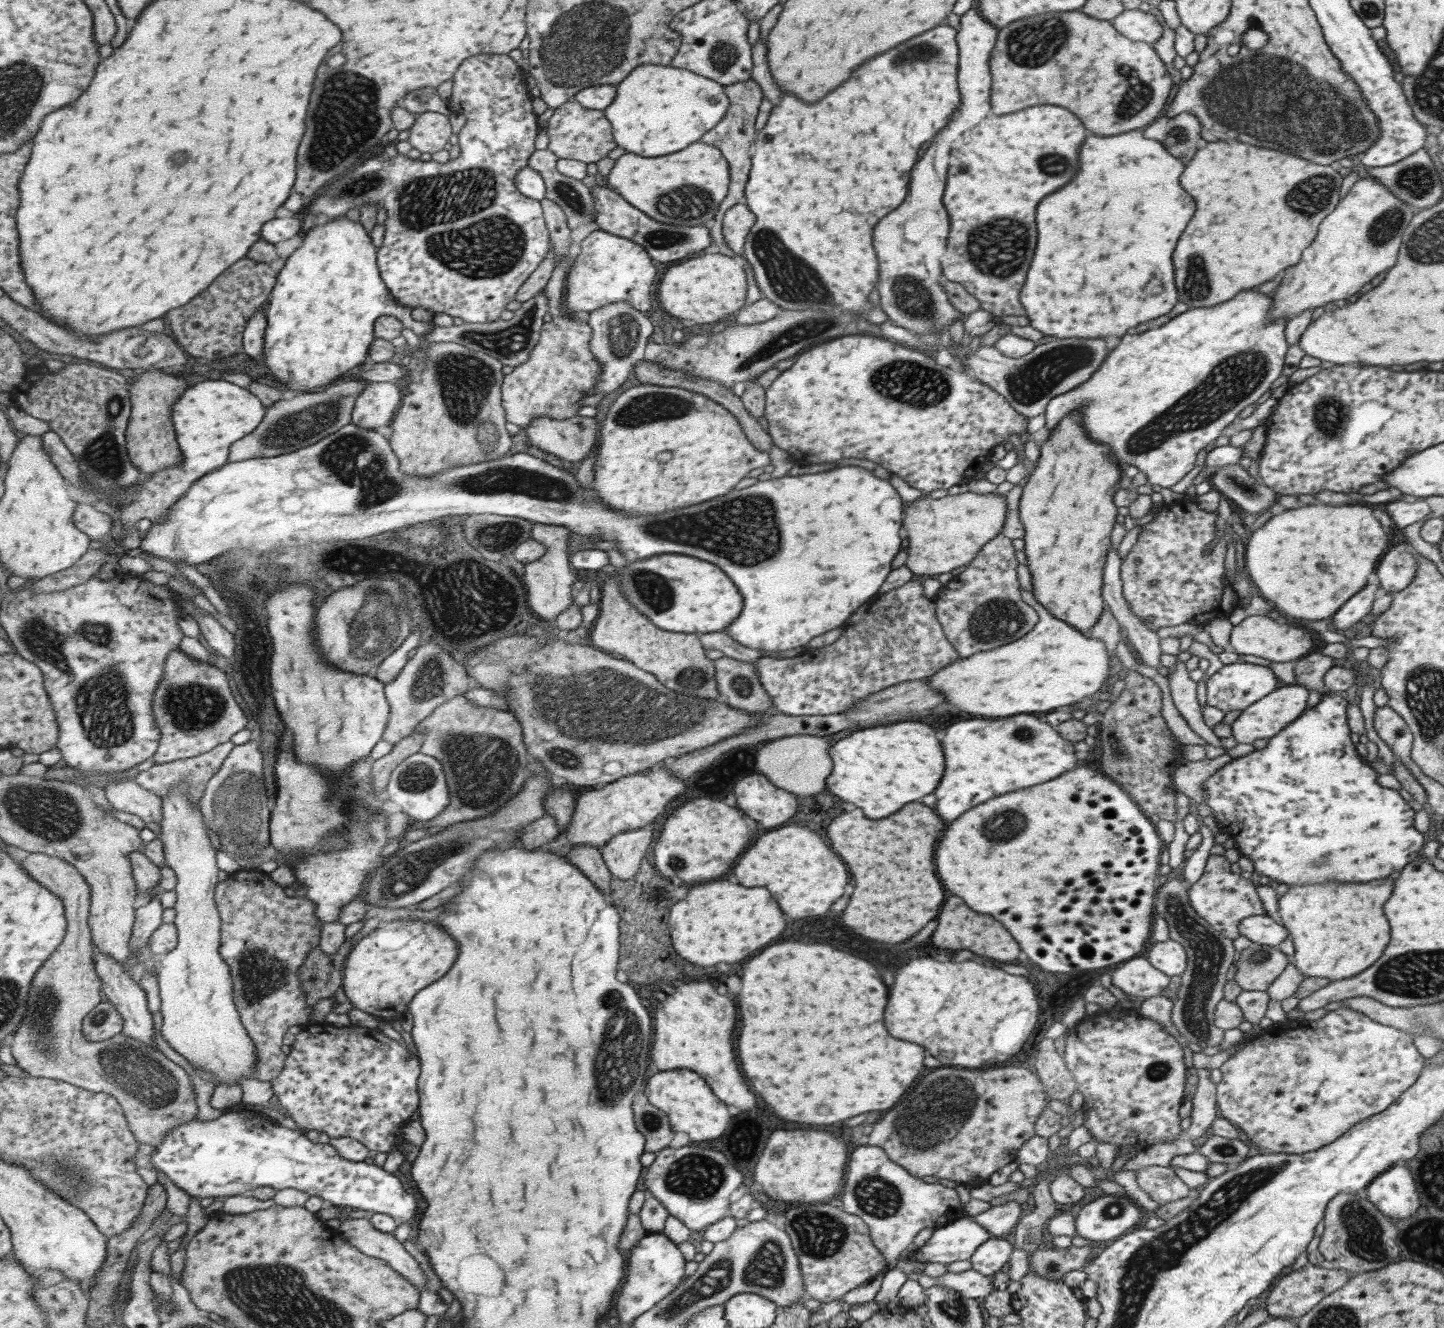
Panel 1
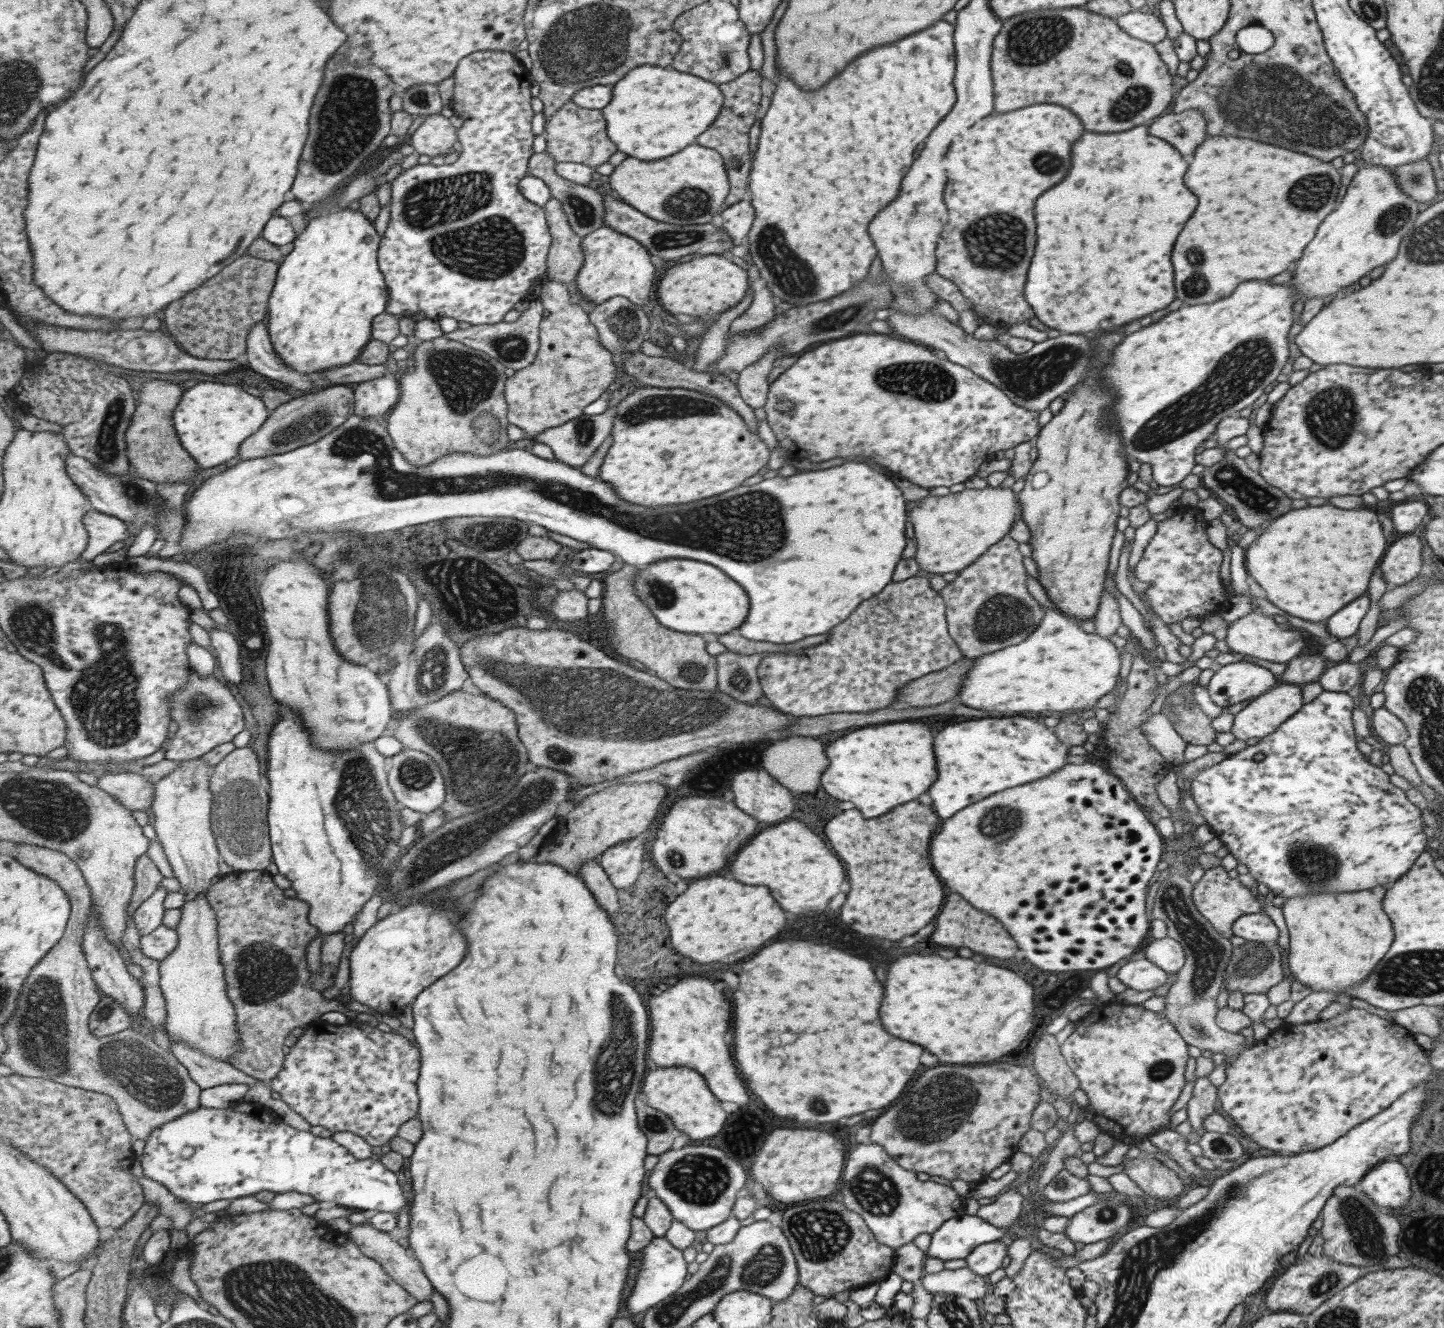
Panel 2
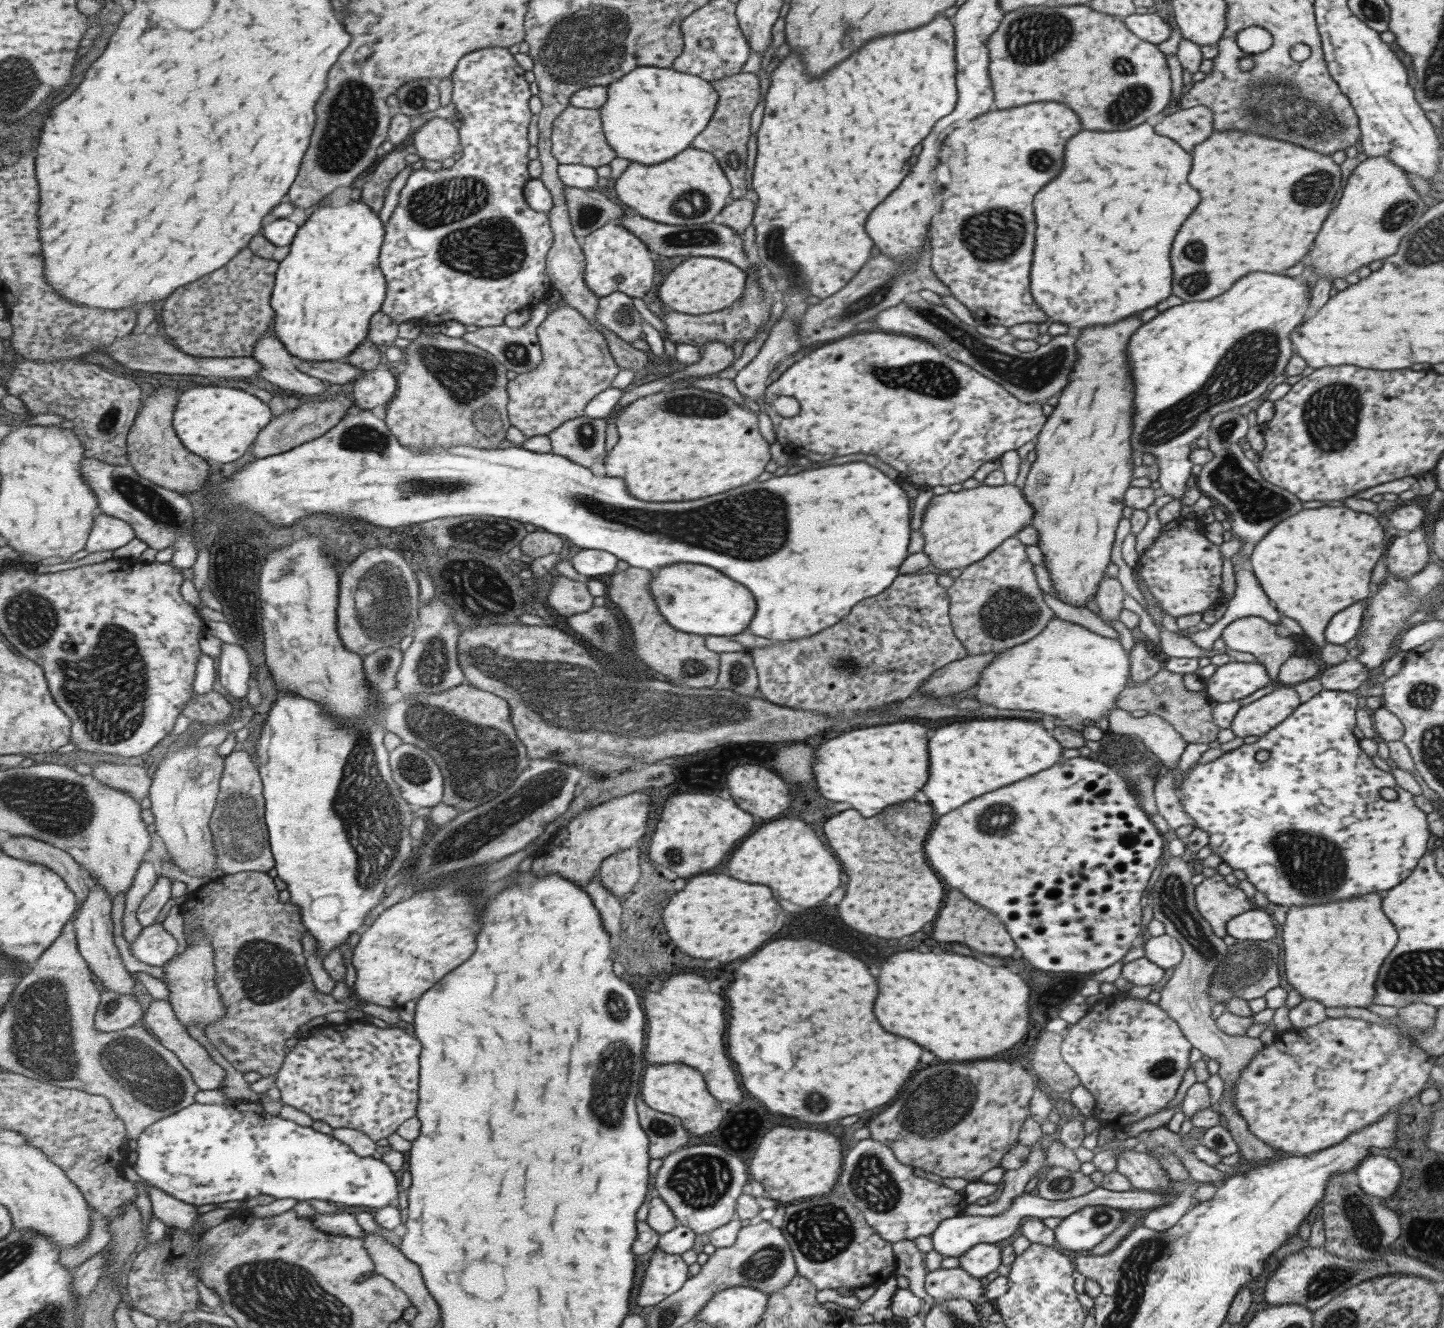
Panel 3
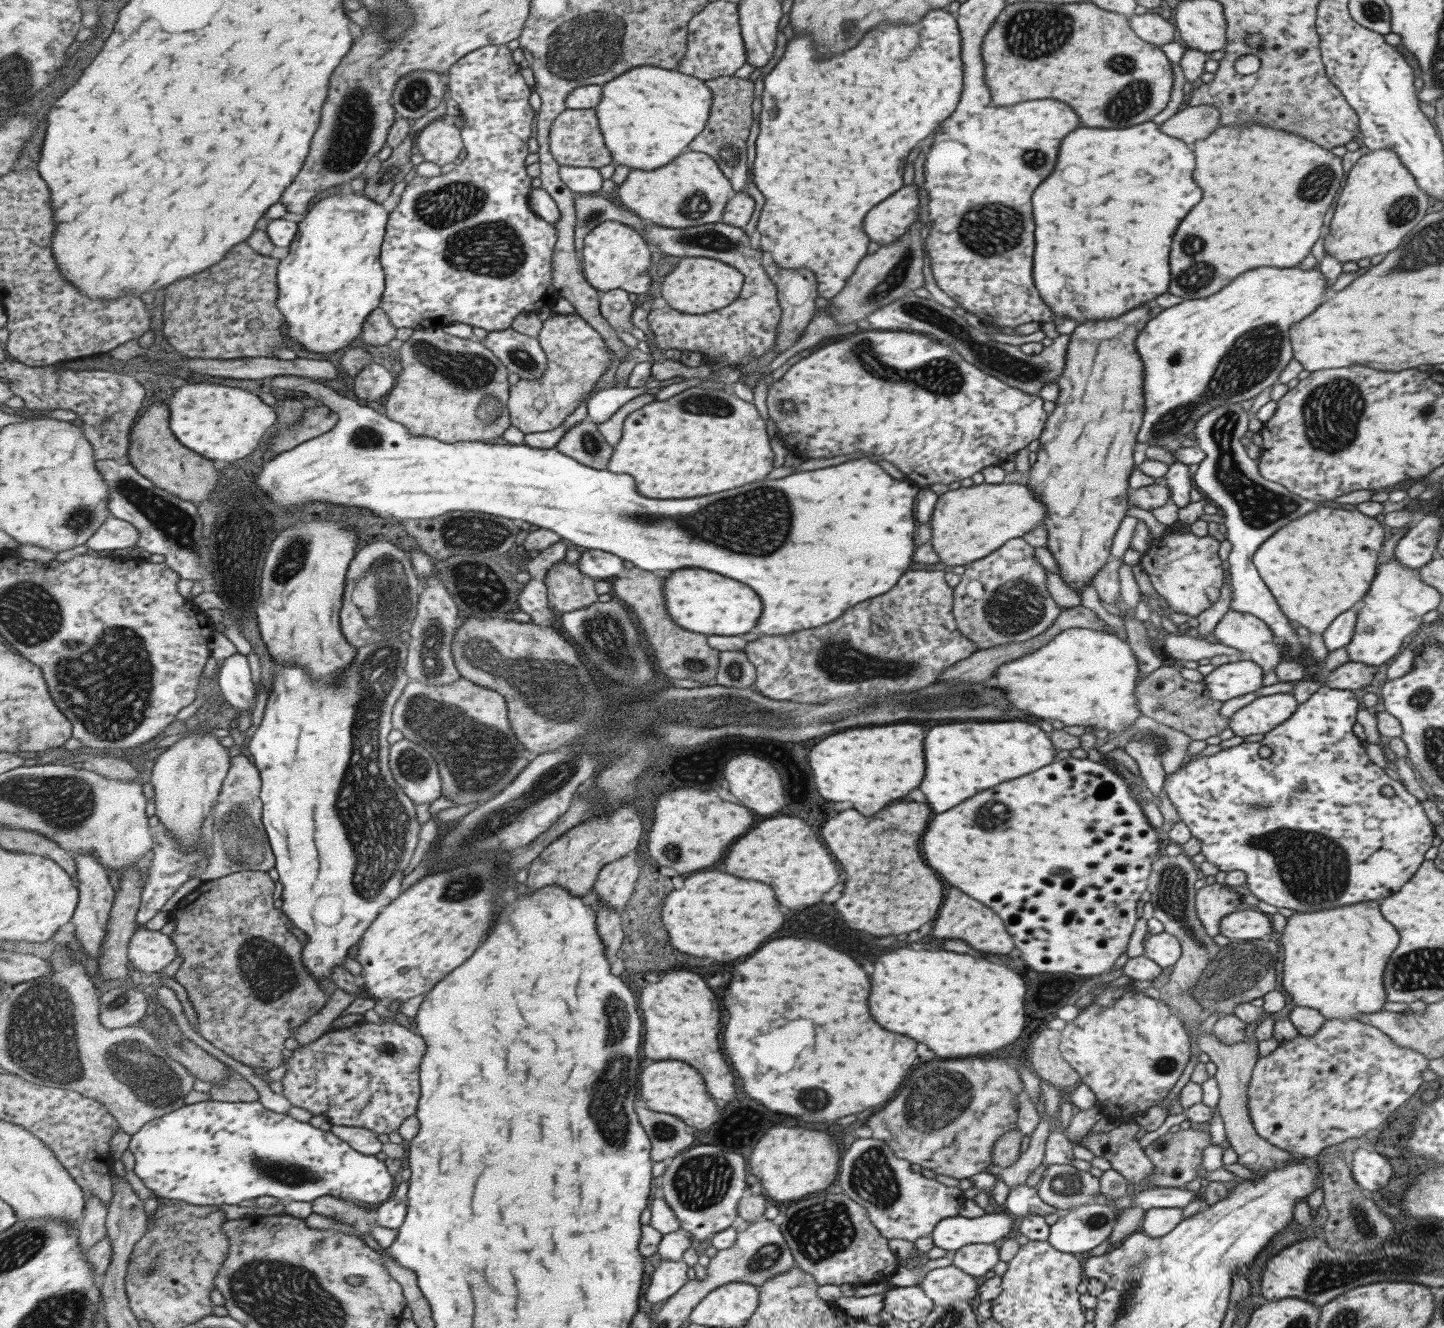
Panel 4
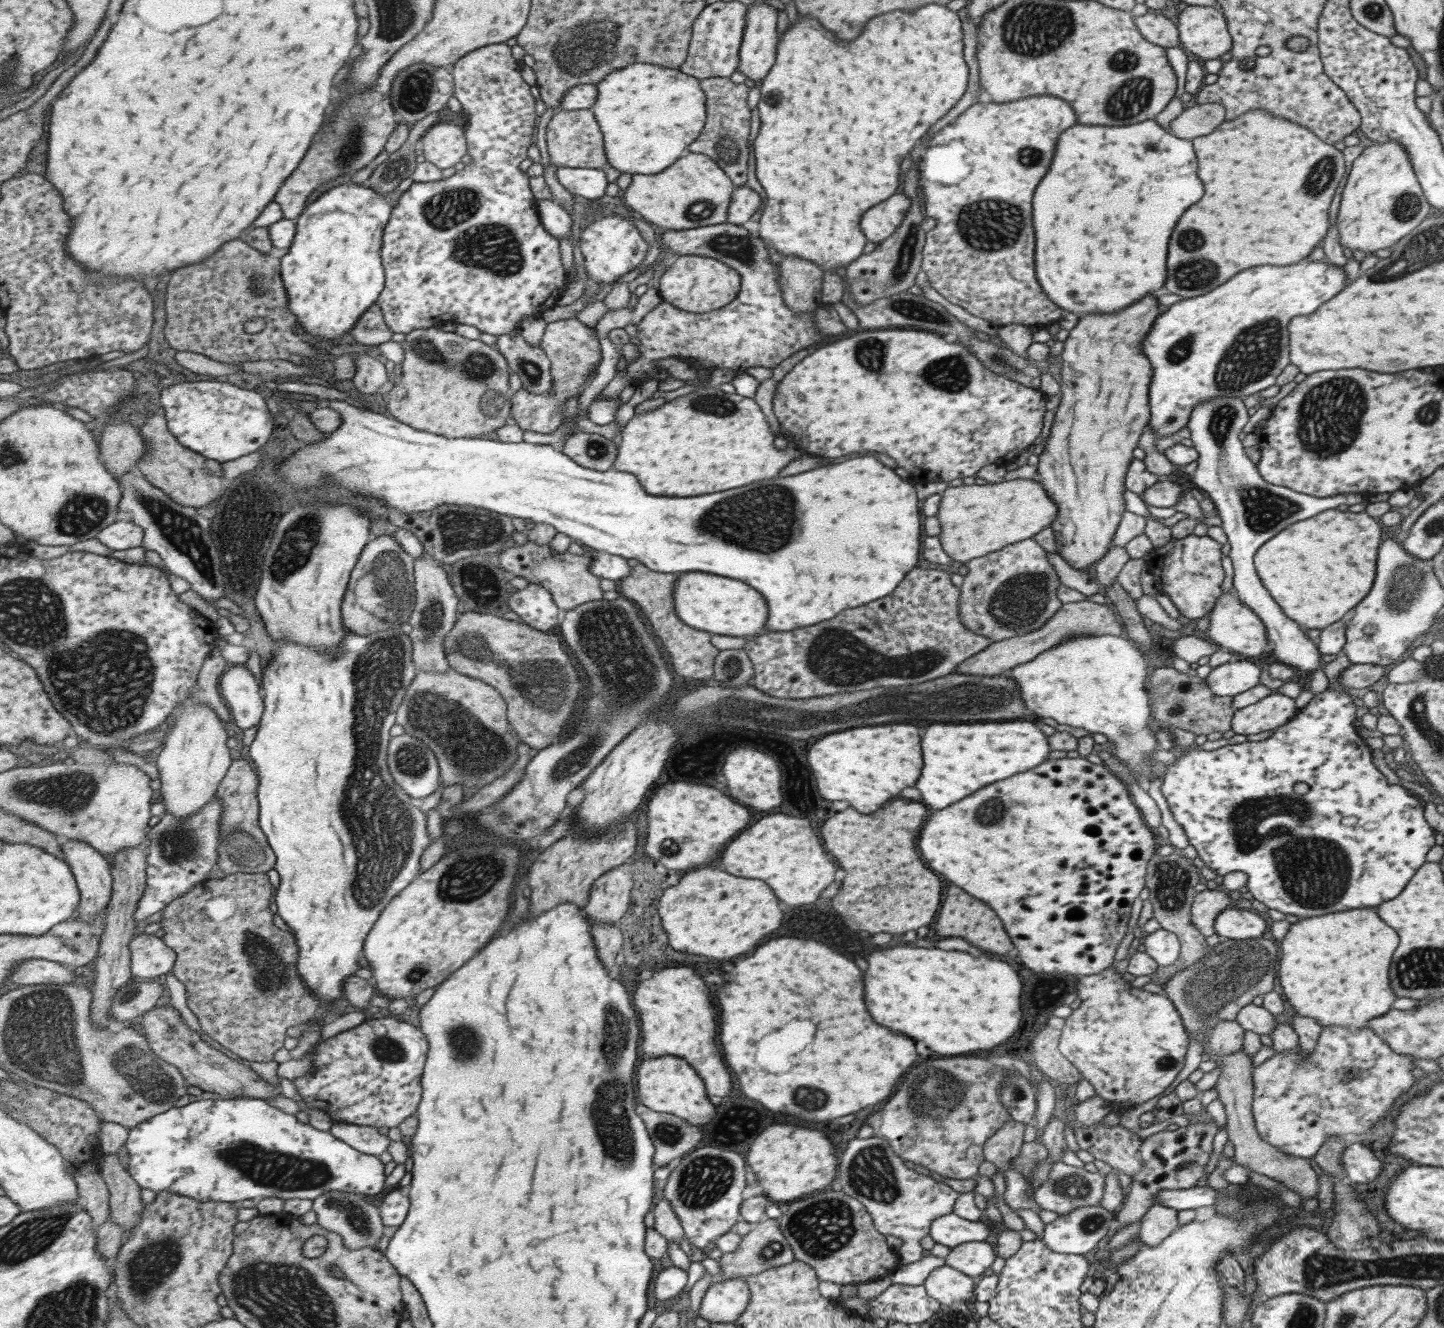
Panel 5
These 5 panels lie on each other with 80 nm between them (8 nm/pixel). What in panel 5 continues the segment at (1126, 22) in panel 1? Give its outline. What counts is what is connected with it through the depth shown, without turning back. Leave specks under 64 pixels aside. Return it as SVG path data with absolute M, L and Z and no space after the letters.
M1158 13L1143 14L1132 17L1137 32L1151 44L1163 48L1177 47L1179 42L1178 30L1175 23Z

